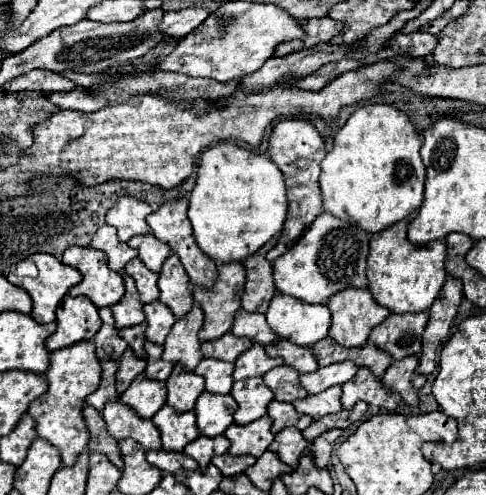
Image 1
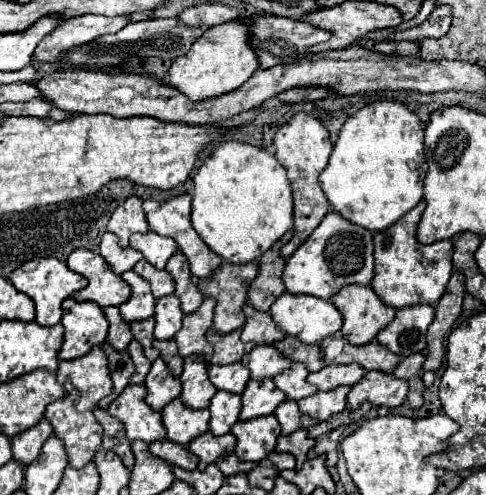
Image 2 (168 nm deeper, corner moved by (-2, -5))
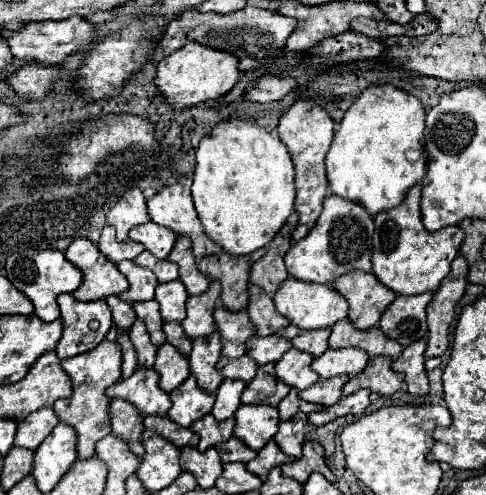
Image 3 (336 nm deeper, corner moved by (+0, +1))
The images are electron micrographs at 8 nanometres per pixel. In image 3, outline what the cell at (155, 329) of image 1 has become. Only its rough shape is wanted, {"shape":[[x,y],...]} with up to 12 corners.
{"shape":[[179,280],[159,284],[163,322],[185,318],[187,290]]}

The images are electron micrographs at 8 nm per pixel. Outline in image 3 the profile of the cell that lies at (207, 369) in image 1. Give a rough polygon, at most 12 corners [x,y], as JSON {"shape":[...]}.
{"shape":[[249,356],[221,358],[223,378],[253,380],[257,364]]}

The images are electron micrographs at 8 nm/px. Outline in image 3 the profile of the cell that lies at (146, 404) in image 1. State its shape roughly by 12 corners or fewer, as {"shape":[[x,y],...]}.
{"shape":[[171,344],[157,350],[159,388],[175,390],[189,378],[189,362]]}

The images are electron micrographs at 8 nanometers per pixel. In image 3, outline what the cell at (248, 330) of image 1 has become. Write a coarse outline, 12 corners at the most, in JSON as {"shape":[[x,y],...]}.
{"shape":[[249,286],[247,314],[257,336],[289,326],[273,298]]}

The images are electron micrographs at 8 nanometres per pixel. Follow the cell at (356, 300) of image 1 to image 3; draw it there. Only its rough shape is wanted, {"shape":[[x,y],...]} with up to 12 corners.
{"shape":[[349,272],[333,288],[357,330],[377,326],[397,298],[371,272]]}

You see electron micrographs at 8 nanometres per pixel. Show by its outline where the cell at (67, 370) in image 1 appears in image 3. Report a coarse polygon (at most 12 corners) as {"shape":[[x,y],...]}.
{"shape":[[103,340],[61,360],[73,394],[53,410],[75,430],[77,458],[111,434],[105,390],[121,378],[121,348]]}

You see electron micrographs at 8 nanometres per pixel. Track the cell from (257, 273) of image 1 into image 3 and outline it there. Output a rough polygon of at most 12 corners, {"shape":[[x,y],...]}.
{"shape":[[285,224],[251,266],[251,284],[275,294],[289,278],[283,258],[293,228]]}

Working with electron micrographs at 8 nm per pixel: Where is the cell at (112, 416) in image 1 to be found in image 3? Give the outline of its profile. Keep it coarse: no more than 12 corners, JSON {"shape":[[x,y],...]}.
{"shape":[[137,368],[107,388],[141,418],[167,416],[169,394],[153,368]]}

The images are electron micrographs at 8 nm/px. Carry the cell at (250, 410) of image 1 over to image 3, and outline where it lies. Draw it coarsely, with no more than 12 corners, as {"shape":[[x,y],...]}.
{"shape":[[275,364],[257,368],[243,404],[277,406],[289,386],[277,380]]}

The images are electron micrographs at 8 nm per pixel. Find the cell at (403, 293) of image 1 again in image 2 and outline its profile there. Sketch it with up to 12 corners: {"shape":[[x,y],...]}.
{"shape":[[425,202],[375,232],[371,288],[395,310],[439,302],[453,242],[421,244]]}

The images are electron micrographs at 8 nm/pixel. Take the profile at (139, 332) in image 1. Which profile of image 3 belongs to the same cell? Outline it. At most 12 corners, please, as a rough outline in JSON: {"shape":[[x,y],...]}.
{"shape":[[155,300],[133,304],[137,318],[147,326],[151,342],[165,342],[159,304]]}

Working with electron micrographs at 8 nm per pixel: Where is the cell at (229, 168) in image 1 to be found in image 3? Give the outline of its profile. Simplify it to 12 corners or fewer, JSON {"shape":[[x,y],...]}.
{"shape":[[229,120],[201,138],[193,202],[229,254],[293,212],[285,144]]}

